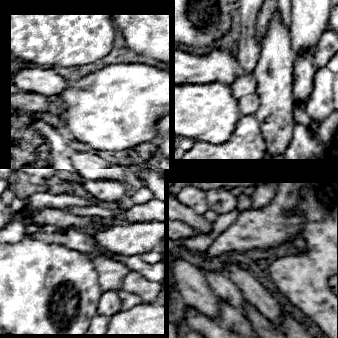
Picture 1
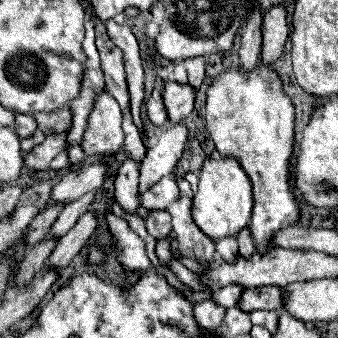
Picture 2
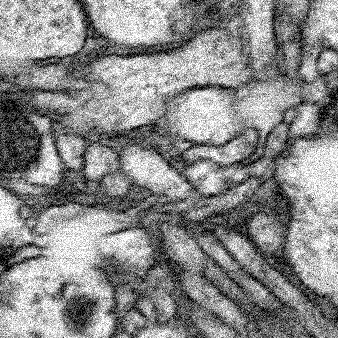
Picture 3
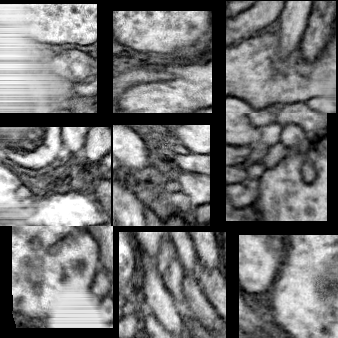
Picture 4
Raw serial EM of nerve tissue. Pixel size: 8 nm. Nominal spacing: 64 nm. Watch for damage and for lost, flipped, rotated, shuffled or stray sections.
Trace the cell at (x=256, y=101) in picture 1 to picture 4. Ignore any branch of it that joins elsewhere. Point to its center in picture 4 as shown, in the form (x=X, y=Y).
(x=262, y=113)

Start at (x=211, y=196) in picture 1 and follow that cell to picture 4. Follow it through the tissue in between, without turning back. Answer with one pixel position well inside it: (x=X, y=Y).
(x=233, y=174)

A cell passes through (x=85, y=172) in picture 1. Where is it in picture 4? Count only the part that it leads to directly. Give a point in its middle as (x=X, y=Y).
(x=99, y=140)

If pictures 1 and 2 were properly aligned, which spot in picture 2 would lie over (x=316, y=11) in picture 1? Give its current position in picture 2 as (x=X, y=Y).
(x=301, y=309)

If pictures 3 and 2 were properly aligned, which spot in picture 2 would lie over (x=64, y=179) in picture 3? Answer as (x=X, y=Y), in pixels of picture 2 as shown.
(x=167, y=59)

